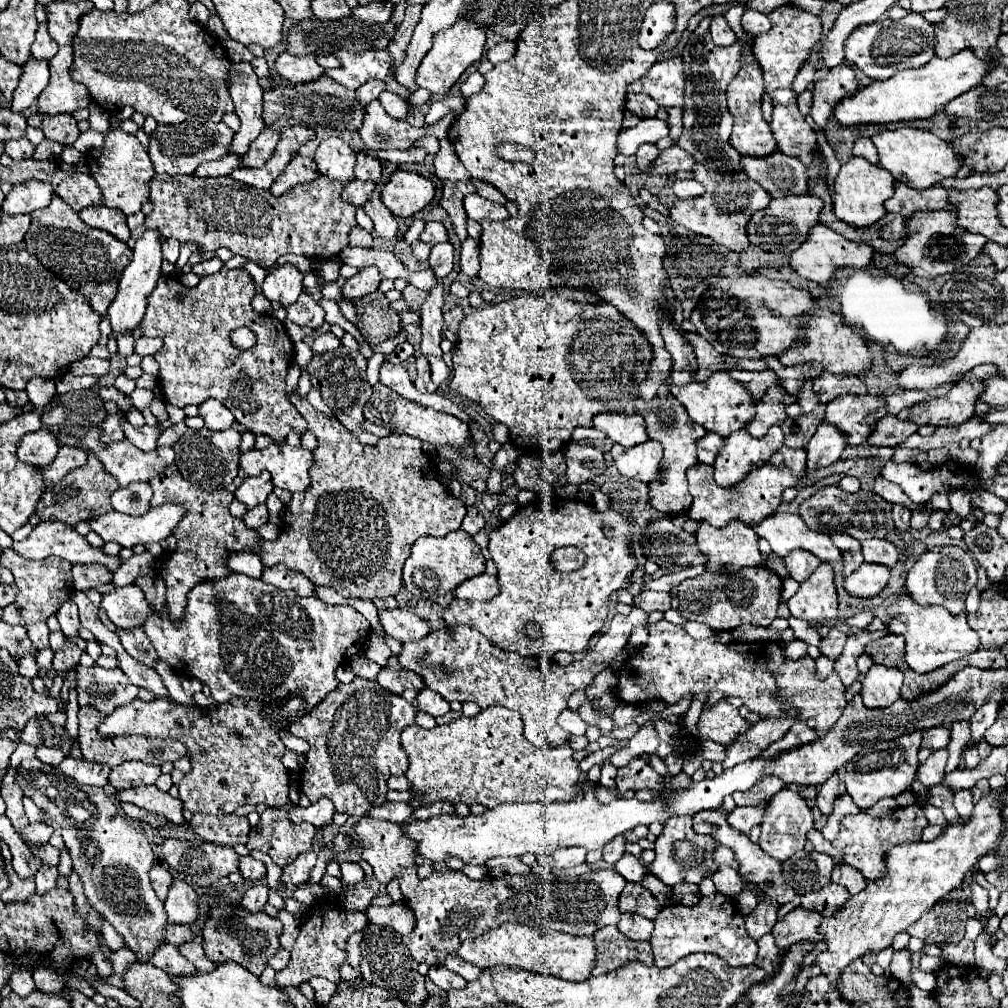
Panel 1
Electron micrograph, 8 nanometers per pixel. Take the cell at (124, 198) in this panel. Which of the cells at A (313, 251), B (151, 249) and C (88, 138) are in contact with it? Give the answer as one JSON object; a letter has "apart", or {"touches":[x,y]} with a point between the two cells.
{"A":{"touches":[149,185]},"B":"apart","C":{"touches":[102,142]}}

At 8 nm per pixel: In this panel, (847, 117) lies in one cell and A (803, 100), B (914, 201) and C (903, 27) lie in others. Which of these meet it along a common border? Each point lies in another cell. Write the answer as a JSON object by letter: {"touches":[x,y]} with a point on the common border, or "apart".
{"A":"apart","B":"apart","C":{"touches":[905,69]}}

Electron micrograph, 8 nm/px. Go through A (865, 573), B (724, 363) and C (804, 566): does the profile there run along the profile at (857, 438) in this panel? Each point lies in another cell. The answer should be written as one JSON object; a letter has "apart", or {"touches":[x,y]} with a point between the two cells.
{"A":"apart","B":"apart","C":"apart"}

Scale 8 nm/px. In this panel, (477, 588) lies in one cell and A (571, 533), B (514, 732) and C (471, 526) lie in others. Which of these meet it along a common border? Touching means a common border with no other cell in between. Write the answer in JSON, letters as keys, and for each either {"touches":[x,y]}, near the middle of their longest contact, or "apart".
{"A":{"touches":[482,600]},"B":"apart","C":"apart"}

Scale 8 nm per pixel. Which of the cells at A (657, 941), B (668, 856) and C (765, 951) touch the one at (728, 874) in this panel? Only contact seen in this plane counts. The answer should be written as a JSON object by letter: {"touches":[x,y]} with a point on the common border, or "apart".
{"A":{"touches":[725,894]},"B":{"touches":[715,860]},"C":"apart"}

